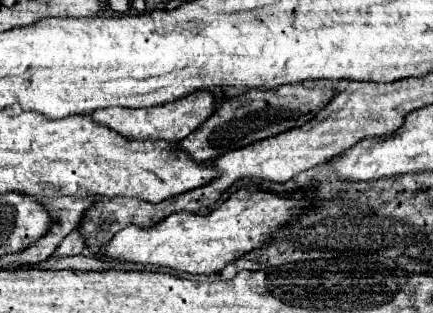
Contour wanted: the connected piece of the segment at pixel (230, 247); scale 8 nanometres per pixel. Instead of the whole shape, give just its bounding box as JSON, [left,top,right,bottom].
[100,186,304,274]

